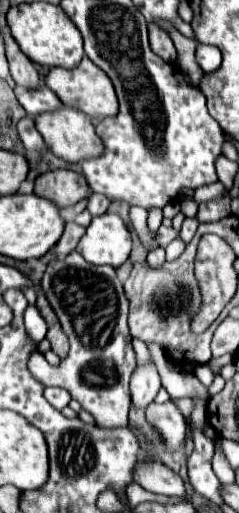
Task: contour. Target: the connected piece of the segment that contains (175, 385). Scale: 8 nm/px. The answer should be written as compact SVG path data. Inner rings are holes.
M149 344L149 350L153 354L153 360L155 360L155 366L159 370L159 376L161 376L161 384L163 388L169 392L171 398L202 398L208 400L210 397L207 387L204 387L199 382L195 374L181 374L179 370L173 370L169 368L167 364L167 358L163 356L163 352L159 350L157 344Z

